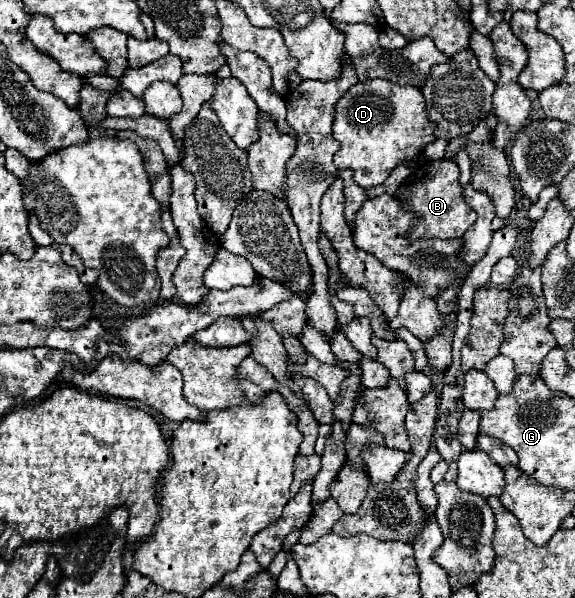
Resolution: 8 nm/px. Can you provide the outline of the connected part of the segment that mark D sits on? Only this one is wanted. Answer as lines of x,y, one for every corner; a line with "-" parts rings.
370,80
354,84
334,106
334,138
340,142
340,150
334,156
334,164
354,172
358,186
372,188
382,184
390,172
404,160
424,152
428,142
434,142
434,124
426,118
424,96
414,86
400,86
388,80

